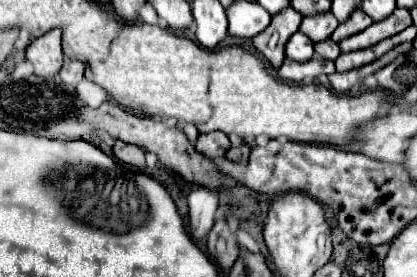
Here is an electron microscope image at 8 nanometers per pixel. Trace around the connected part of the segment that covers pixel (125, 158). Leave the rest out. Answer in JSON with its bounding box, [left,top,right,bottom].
[114,140,144,168]

